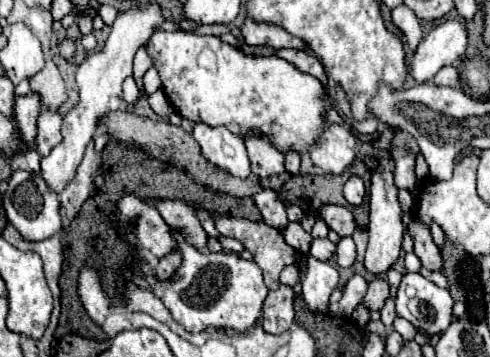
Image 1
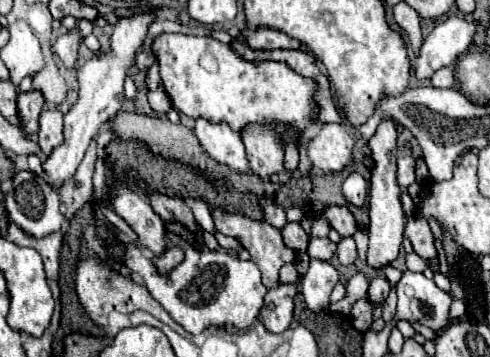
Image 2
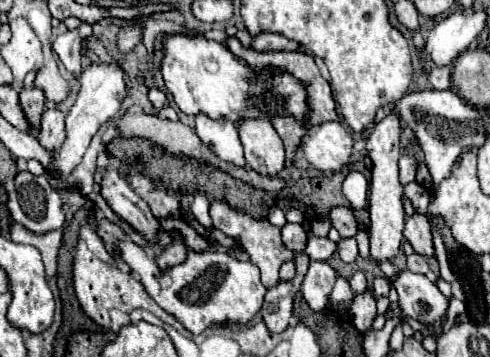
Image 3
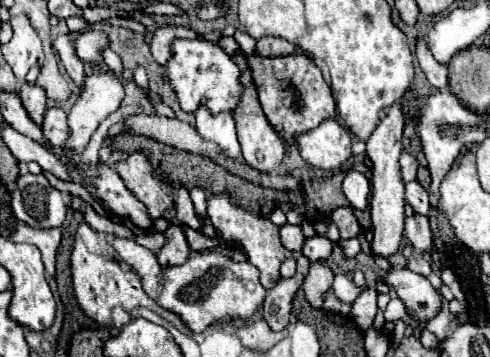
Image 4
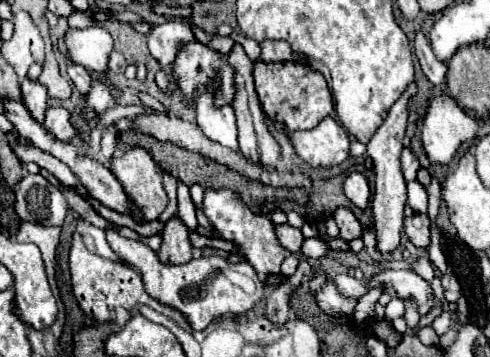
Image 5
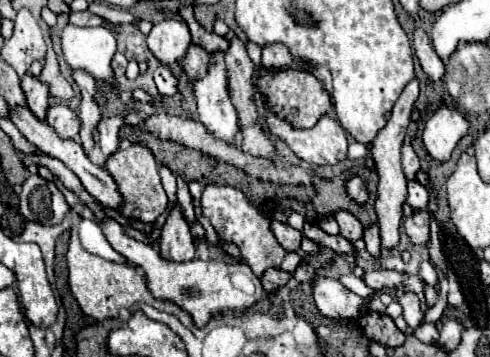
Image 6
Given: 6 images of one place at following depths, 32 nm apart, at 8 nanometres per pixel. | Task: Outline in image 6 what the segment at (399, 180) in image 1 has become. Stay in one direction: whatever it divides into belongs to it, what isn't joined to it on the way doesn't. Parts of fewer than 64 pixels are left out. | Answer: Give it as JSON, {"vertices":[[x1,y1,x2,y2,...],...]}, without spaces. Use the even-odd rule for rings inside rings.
{"vertices":[[404,146,404,176,406,176,406,180,414,180,418,170,420,170,418,156,414,154,412,146]]}

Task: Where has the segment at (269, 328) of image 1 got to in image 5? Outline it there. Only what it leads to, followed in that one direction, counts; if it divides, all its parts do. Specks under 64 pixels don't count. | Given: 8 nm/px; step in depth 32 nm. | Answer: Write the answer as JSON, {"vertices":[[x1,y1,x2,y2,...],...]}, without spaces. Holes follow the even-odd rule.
{"vertices":[[296,254,296,256,300,258,296,274,290,276,290,278,286,278,284,282,280,282,278,286,274,286,274,288,270,288,266,292,266,312,264,312,264,316,276,328,280,328,282,324,286,324,288,310,290,310,290,296,302,284,302,280,306,280,310,276,310,270,312,270,312,266,300,254]]}

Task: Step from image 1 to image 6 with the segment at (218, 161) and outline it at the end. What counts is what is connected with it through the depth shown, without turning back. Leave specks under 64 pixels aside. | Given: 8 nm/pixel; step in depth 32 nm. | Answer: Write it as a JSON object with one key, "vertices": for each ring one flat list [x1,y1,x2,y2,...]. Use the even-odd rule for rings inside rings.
{"vertices":[[212,52,210,68,204,80,194,84,194,96,198,102,198,122,208,128,208,134,224,140,226,144,236,144,236,110,226,92,226,72,224,72,224,52]]}

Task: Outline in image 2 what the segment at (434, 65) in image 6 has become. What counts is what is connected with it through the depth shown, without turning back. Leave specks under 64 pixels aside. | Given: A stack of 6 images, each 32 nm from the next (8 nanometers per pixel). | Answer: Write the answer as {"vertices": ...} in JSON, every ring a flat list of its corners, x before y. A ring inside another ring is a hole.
{"vertices":[[440,68,430,80,432,80,432,84,438,86,438,88,458,88,454,68]]}

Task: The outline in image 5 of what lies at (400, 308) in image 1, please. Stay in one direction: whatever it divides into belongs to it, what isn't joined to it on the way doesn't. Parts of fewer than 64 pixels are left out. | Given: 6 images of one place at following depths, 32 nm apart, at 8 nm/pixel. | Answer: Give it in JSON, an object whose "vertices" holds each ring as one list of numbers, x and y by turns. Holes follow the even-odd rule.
{"vertices":[[384,270,374,276,374,284,378,288,384,288,384,286,394,288,398,298,412,300,420,316,426,316,438,304,438,298,434,296,430,282,426,282,412,270]]}

